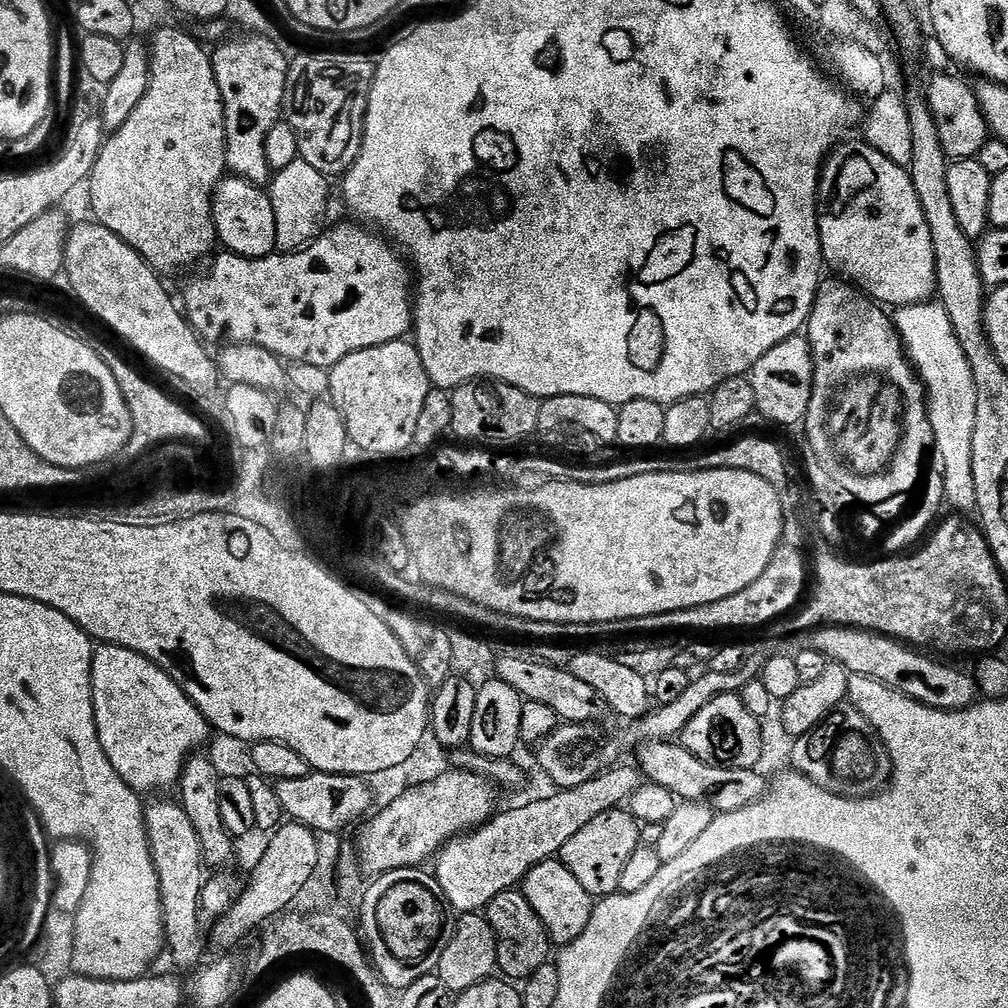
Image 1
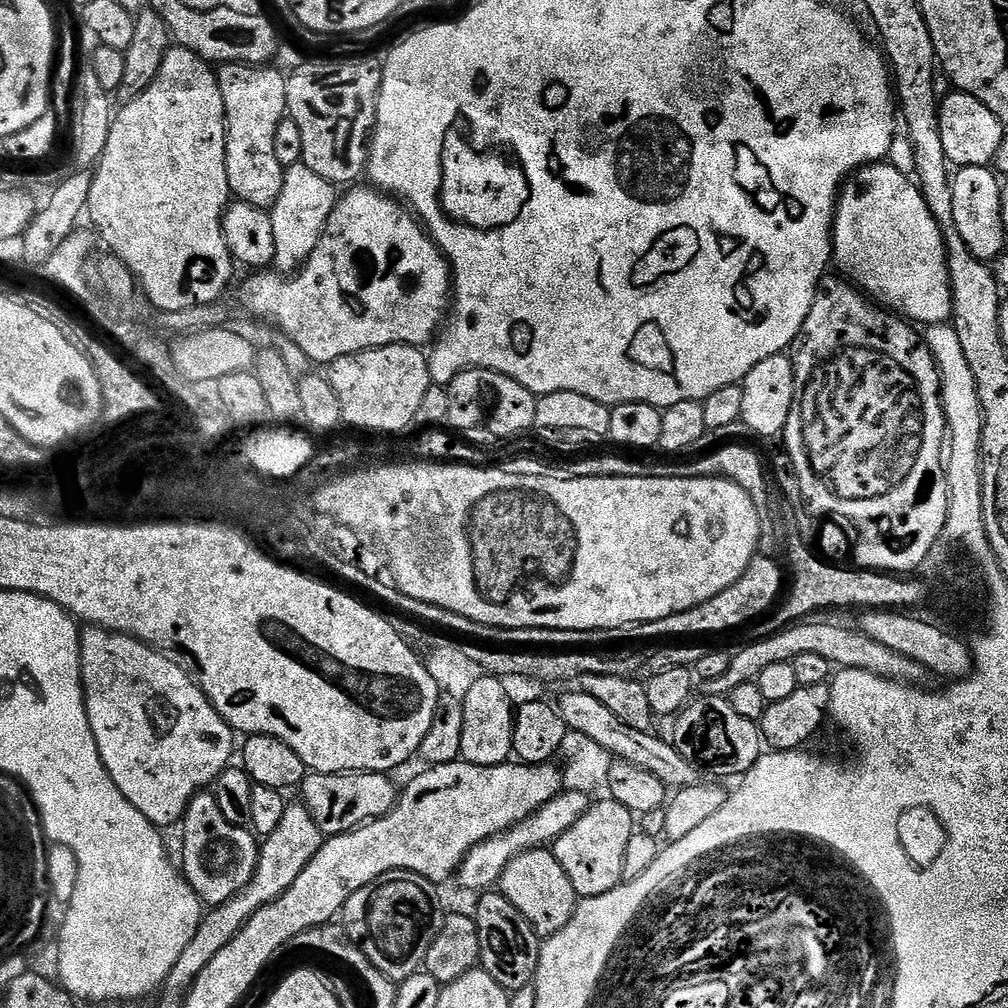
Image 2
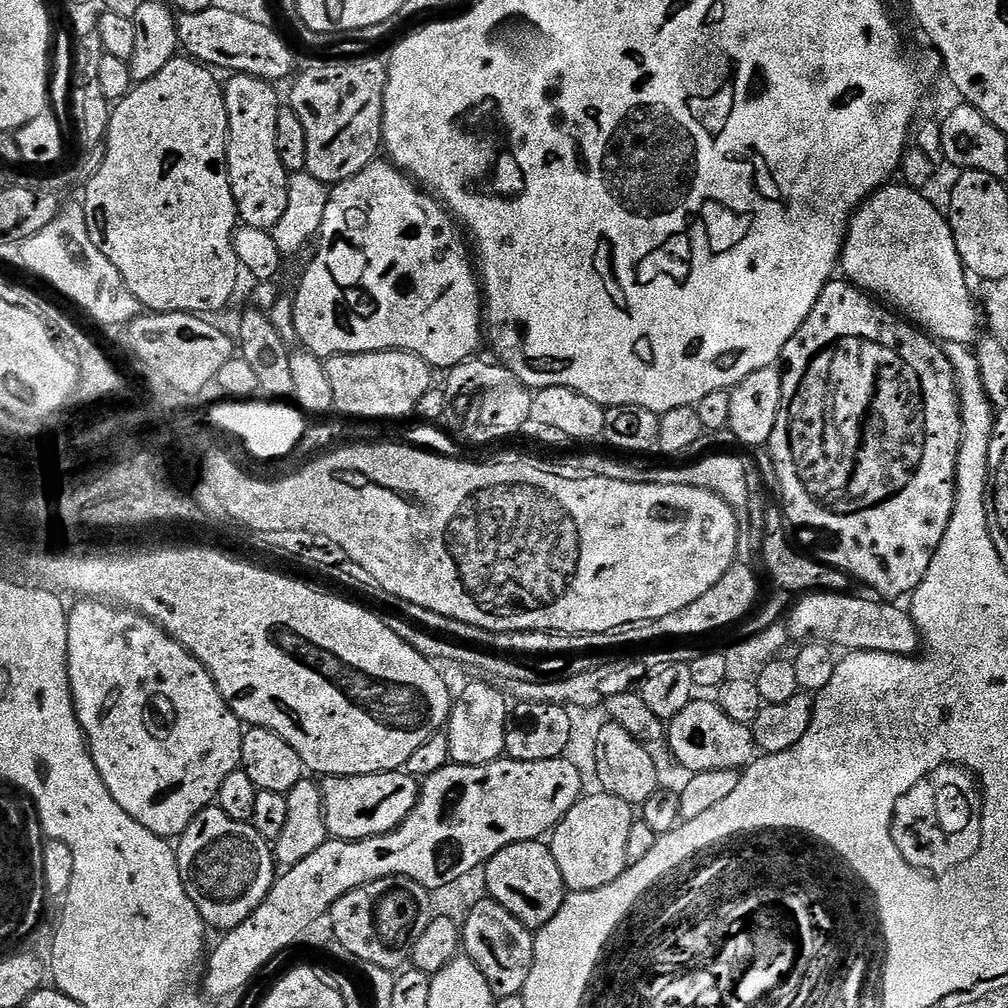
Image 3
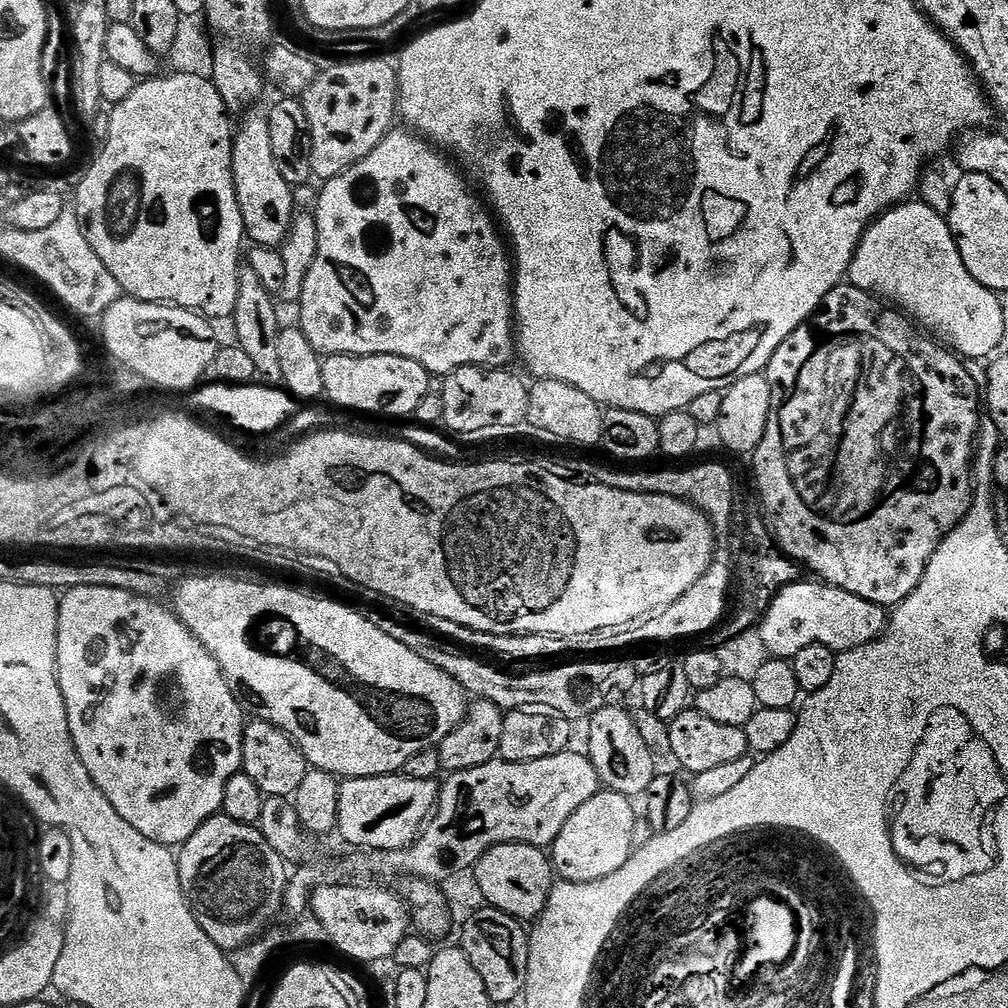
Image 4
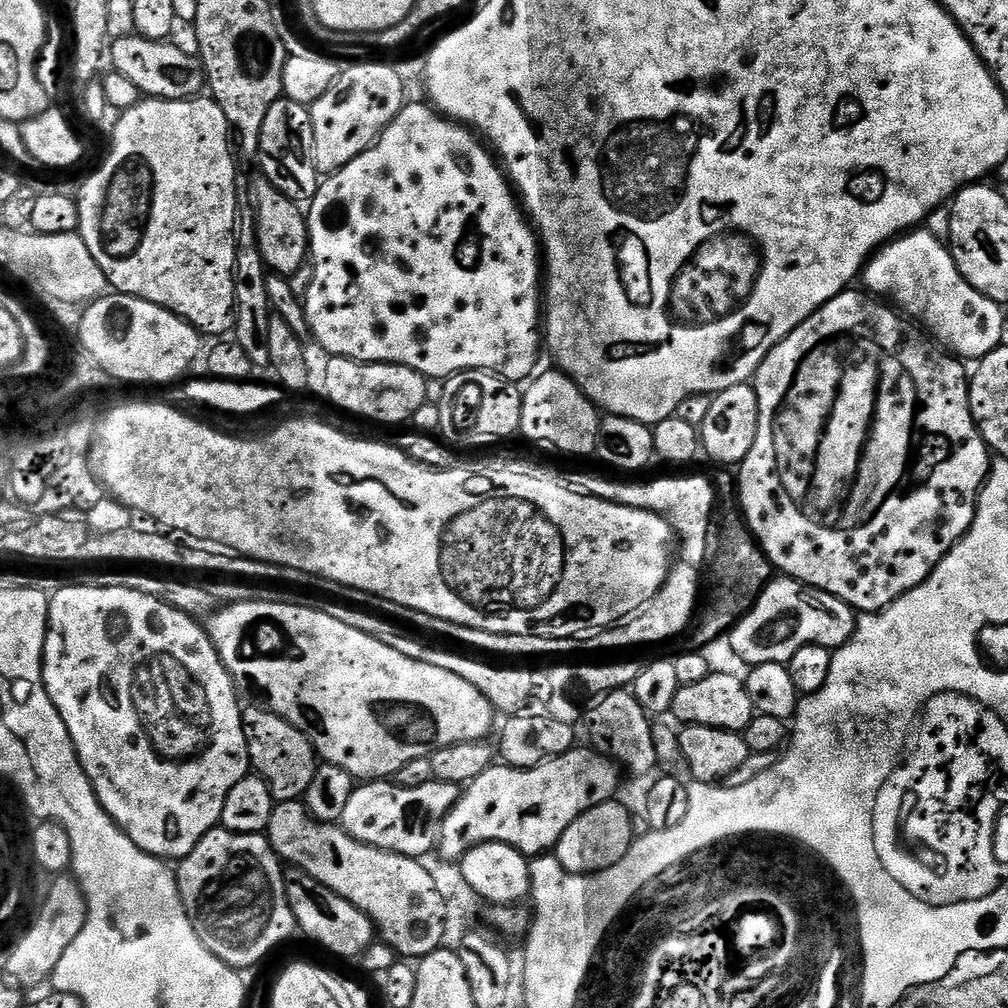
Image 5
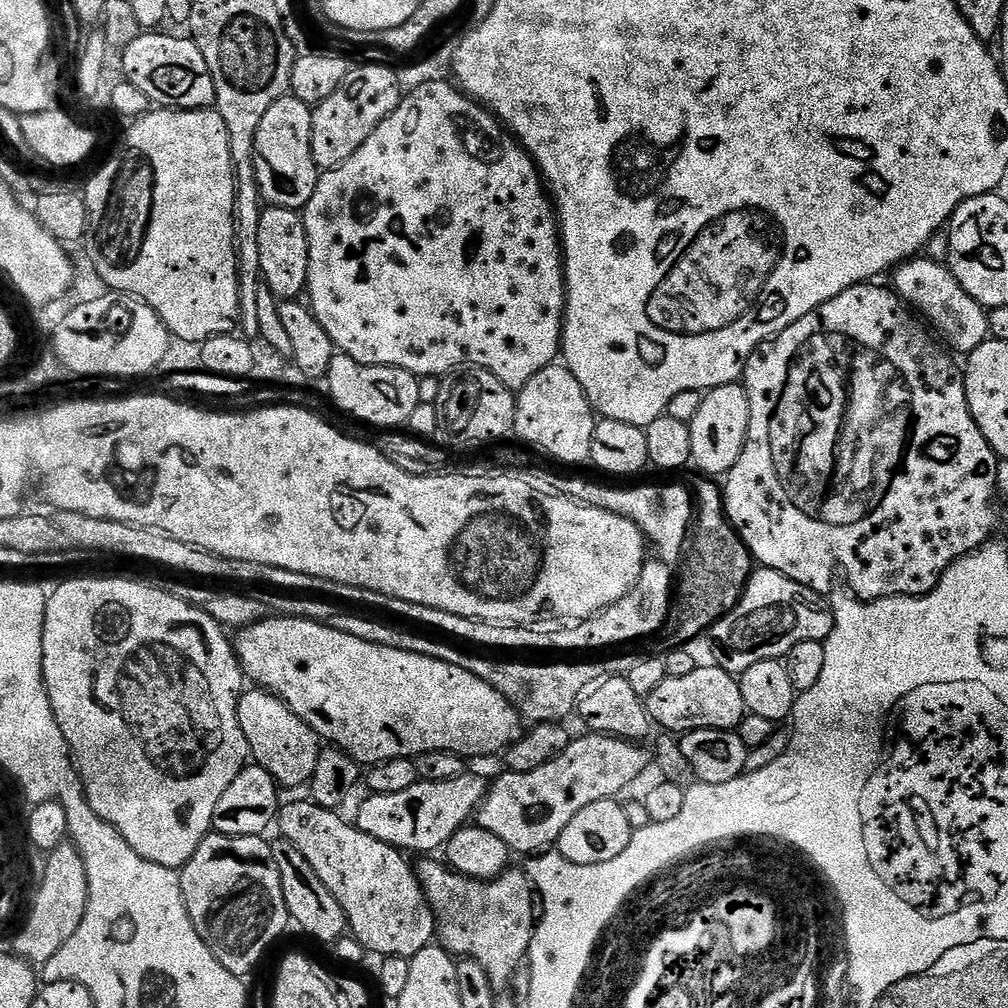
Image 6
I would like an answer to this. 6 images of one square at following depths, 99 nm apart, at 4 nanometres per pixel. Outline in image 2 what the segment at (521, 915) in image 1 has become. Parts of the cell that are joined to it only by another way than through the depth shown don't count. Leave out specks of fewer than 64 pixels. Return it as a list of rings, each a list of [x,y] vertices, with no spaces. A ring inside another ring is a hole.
[[[488,890],[479,897],[474,919],[481,938],[479,963],[484,971],[503,988],[515,990],[529,987],[536,979],[536,967],[540,957],[541,937],[530,926],[530,922],[499,890]]]

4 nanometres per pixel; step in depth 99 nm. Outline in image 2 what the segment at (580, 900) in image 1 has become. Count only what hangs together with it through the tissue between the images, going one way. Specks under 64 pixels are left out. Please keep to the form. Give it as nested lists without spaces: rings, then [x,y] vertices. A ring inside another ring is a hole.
[[[547,847],[532,848],[529,852],[520,852],[510,866],[502,874],[498,885],[499,891],[522,913],[536,931],[537,936],[547,938],[554,935],[576,912],[578,897],[574,886],[570,886],[570,878],[566,878],[566,870],[558,862],[558,858]]]

